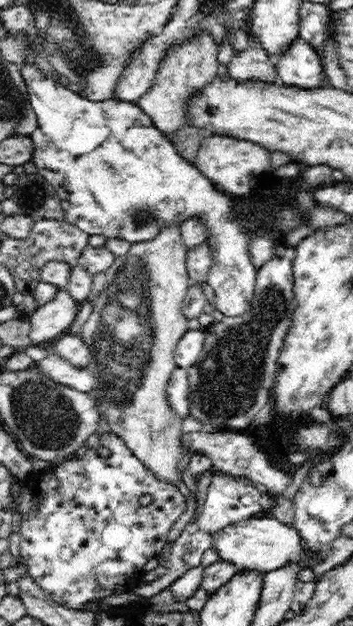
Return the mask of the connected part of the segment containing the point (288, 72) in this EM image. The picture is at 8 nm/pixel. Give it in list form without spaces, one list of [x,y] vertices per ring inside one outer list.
[[[297,37],[293,44],[275,61],[277,82],[301,86],[325,85],[324,62],[322,52],[317,52],[305,39]]]

